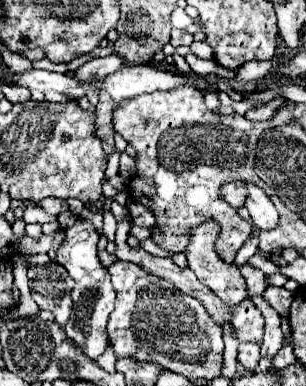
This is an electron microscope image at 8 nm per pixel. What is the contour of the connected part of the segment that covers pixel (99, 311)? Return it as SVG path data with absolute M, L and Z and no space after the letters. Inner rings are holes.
M82 220L82 222L66 228L66 238L56 252L56 262L60 262L68 270L72 280L76 282L72 288L74 308L72 308L70 320L64 326L64 332L76 346L82 346L84 354L92 360L98 360L98 356L108 348L106 322L108 322L110 312L114 310L114 300L116 300L116 292L112 288L108 270L98 260L96 242L98 242L98 234L96 234L92 222Z

